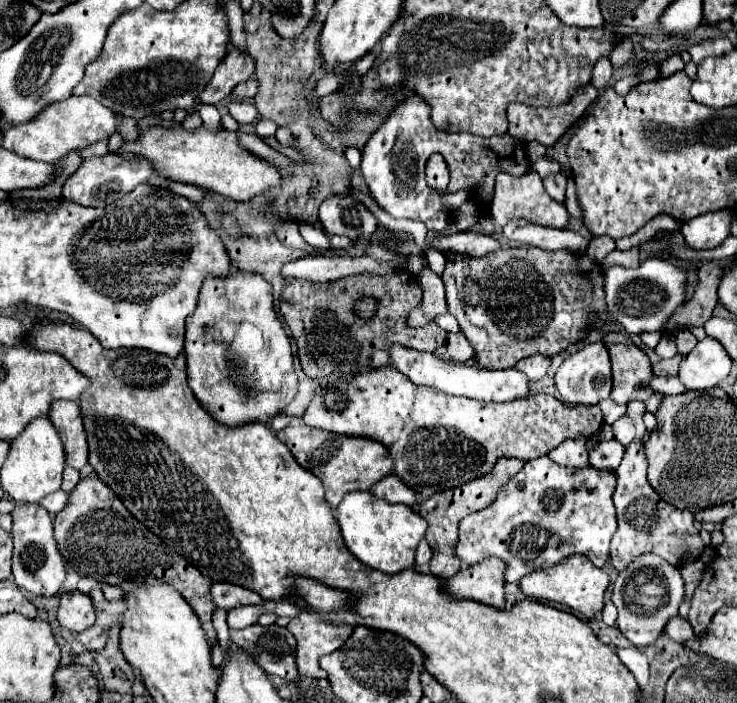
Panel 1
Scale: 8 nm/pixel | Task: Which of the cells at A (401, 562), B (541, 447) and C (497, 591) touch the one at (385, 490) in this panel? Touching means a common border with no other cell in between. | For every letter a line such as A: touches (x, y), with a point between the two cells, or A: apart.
A: touches (390, 502)
B: touches (406, 484)
C: apart

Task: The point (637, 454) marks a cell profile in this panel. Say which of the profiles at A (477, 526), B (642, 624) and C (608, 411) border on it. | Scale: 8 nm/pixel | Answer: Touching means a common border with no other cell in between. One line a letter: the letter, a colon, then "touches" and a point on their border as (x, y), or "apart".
A: touches (615, 516)
B: touches (653, 554)
C: apart

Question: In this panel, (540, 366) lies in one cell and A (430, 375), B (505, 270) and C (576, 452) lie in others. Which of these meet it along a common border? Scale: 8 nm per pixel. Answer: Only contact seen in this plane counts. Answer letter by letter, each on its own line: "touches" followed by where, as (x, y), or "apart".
A: touches (524, 373)
B: touches (533, 354)
C: apart

